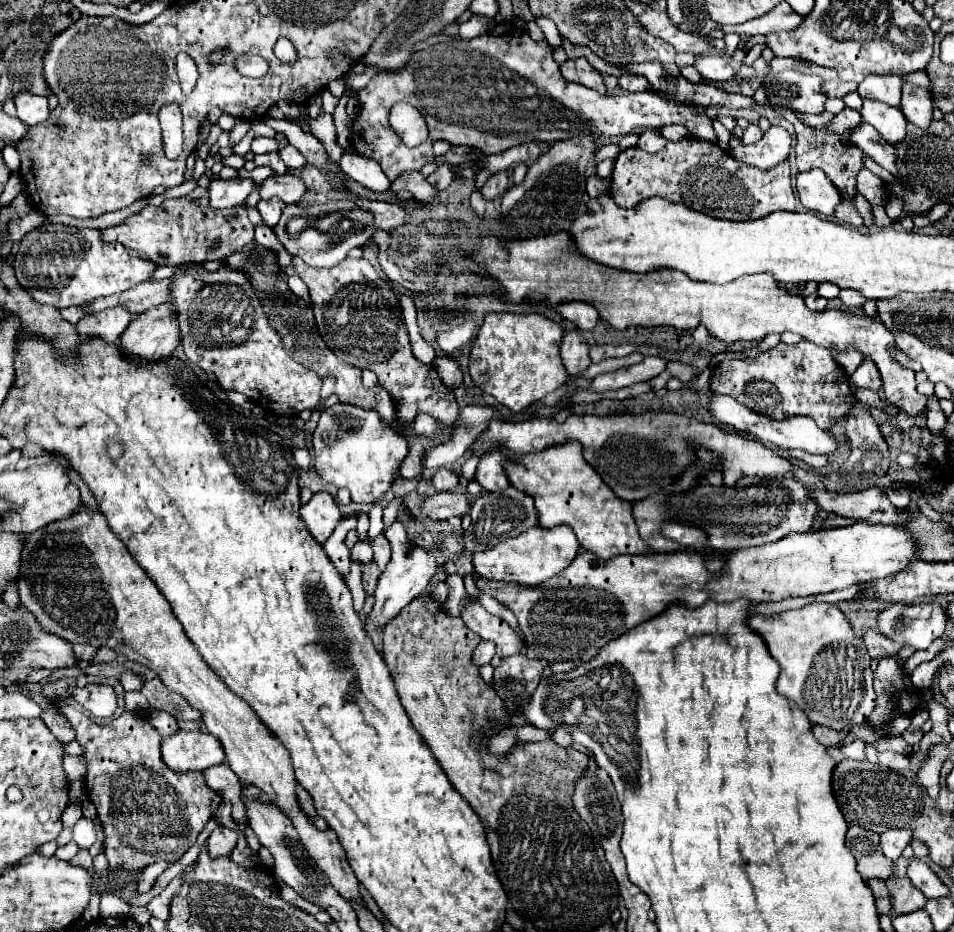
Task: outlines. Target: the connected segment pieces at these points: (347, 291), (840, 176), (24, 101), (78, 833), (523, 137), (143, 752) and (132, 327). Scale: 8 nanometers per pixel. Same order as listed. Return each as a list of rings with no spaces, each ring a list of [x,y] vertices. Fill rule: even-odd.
[[[347,257],[331,269],[315,269],[301,259],[291,259],[291,265],[309,287],[315,323],[327,347],[341,361],[359,369],[371,369],[379,377],[379,383],[393,393],[393,401],[399,407],[397,423],[409,427],[419,413],[427,413],[451,429],[459,415],[459,405],[451,389],[441,383],[437,371],[411,353],[407,325],[393,283],[381,279],[367,259]]]
[[[843,109],[839,115],[833,117],[833,121],[829,125],[817,127],[817,131],[795,131],[795,153],[797,153],[797,167],[799,169],[823,169],[825,175],[833,181],[833,185],[837,185],[837,189],[841,191],[841,195],[845,195],[845,199],[839,203],[835,217],[841,223],[861,223],[861,215],[855,209],[853,197],[857,195],[857,173],[863,169],[863,157],[865,153],[849,141],[849,133],[853,127],[857,127],[857,123],[861,123],[861,113],[855,109]]]
[[[21,91],[15,97],[15,107],[17,107],[17,117],[27,125],[37,125],[49,117],[47,97],[39,97],[29,91]]]
[[[81,817],[73,829],[73,841],[79,845],[79,849],[91,849],[91,845],[95,843],[95,827],[91,823],[91,819]]]
[[[499,23],[495,31],[479,35],[471,41],[453,39],[447,43],[433,45],[425,51],[417,51],[411,59],[411,63],[399,71],[399,73],[379,73],[375,81],[359,93],[361,111],[357,119],[353,121],[353,147],[361,157],[375,159],[383,167],[385,175],[389,179],[397,179],[397,175],[405,171],[419,171],[423,165],[431,163],[433,153],[431,145],[437,139],[443,139],[451,145],[467,145],[473,149],[483,151],[485,155],[507,151],[515,145],[523,145],[529,141],[535,143],[557,143],[565,141],[569,137],[577,135],[597,135],[601,139],[617,137],[633,131],[635,127],[655,129],[661,125],[679,123],[685,125],[691,137],[715,141],[717,135],[713,131],[711,117],[705,115],[701,107],[695,105],[683,105],[673,99],[667,99],[655,91],[643,91],[643,93],[623,93],[623,95],[601,95],[587,87],[573,87],[569,81],[563,79],[559,65],[553,61],[553,47],[547,41],[533,41],[529,33],[523,27],[517,27],[513,23]],[[397,101],[407,101],[415,105],[429,129],[429,137],[419,147],[409,149],[405,143],[397,143],[397,133],[391,129],[387,117],[391,105]],[[451,107],[459,109],[459,113],[451,113]]]
[[[61,705],[63,715],[71,721],[73,729],[77,731],[77,741],[85,749],[87,761],[87,777],[85,787],[89,801],[97,807],[97,817],[103,823],[105,843],[103,853],[109,861],[109,871],[113,867],[125,867],[125,871],[141,871],[149,863],[157,861],[177,861],[181,859],[187,849],[195,843],[197,835],[203,831],[205,823],[215,815],[217,807],[221,805],[221,795],[207,787],[203,773],[177,773],[165,767],[161,757],[161,735],[153,729],[153,725],[141,713],[125,711],[117,719],[95,721],[85,713],[79,713],[71,707]]]
[[[173,301],[139,313],[121,335],[123,353],[135,361],[153,361],[171,355],[181,339],[177,319],[179,311]]]

